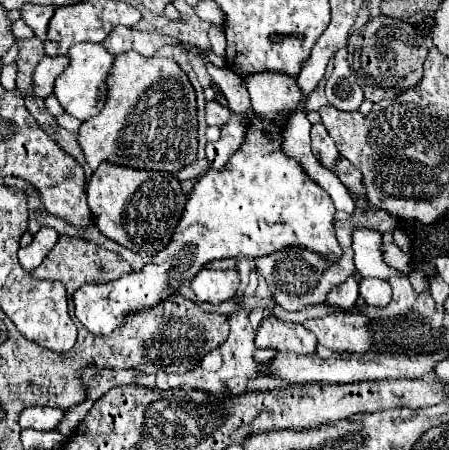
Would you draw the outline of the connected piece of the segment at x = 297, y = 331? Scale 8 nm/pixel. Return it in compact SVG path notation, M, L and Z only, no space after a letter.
M267 316L257 328L255 346L275 348L279 352L291 350L295 354L313 354L317 340L315 340L315 334L301 324L283 322L275 316Z

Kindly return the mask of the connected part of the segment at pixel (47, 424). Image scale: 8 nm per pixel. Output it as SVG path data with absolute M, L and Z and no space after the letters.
M33 406L33 408L25 408L25 412L21 412L19 426L47 432L47 430L55 430L55 426L61 418L63 418L63 410L59 410L59 408Z

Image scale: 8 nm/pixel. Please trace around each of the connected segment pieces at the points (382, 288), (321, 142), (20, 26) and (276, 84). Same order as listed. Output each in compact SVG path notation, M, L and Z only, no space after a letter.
M363 278L359 282L359 296L367 306L387 306L391 302L391 286L379 278Z
M315 124L311 128L311 146L313 146L313 154L317 156L317 160L331 170L331 164L335 164L339 160L339 152L335 148L333 138L327 134L323 124Z
M23 19L14 21L11 25L11 29L16 39L32 38L35 36L33 30L31 30L31 28L25 24Z
M263 72L259 76L249 76L245 86L251 94L253 110L269 120L285 122L301 100L301 90L295 80L289 80L289 76Z

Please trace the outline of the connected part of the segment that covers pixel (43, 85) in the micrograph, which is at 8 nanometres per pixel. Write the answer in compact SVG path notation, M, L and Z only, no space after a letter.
M43 56L33 70L33 92L39 98L53 94L53 80L67 68L67 56Z

